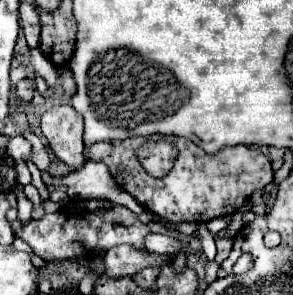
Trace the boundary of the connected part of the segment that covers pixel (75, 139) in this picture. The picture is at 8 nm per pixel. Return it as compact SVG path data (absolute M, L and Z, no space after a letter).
M70 104L56 106L42 116L42 134L50 142L52 152L76 170L84 164L82 132L82 116Z

